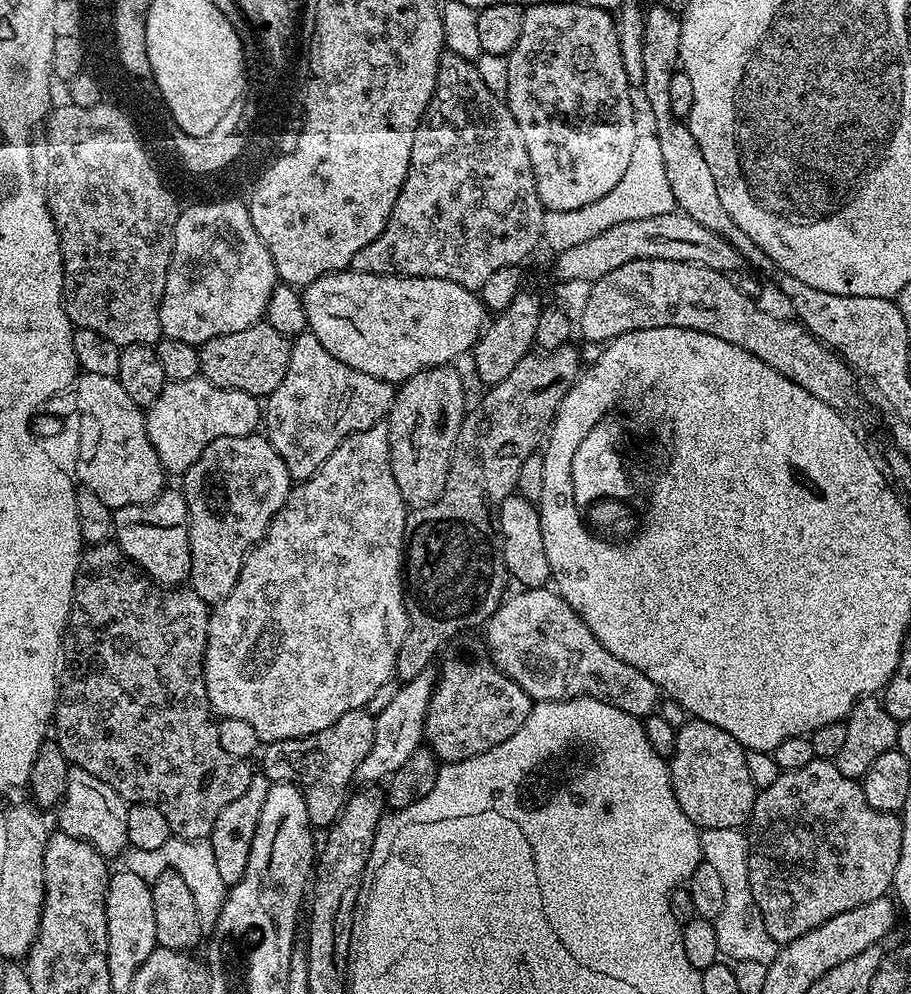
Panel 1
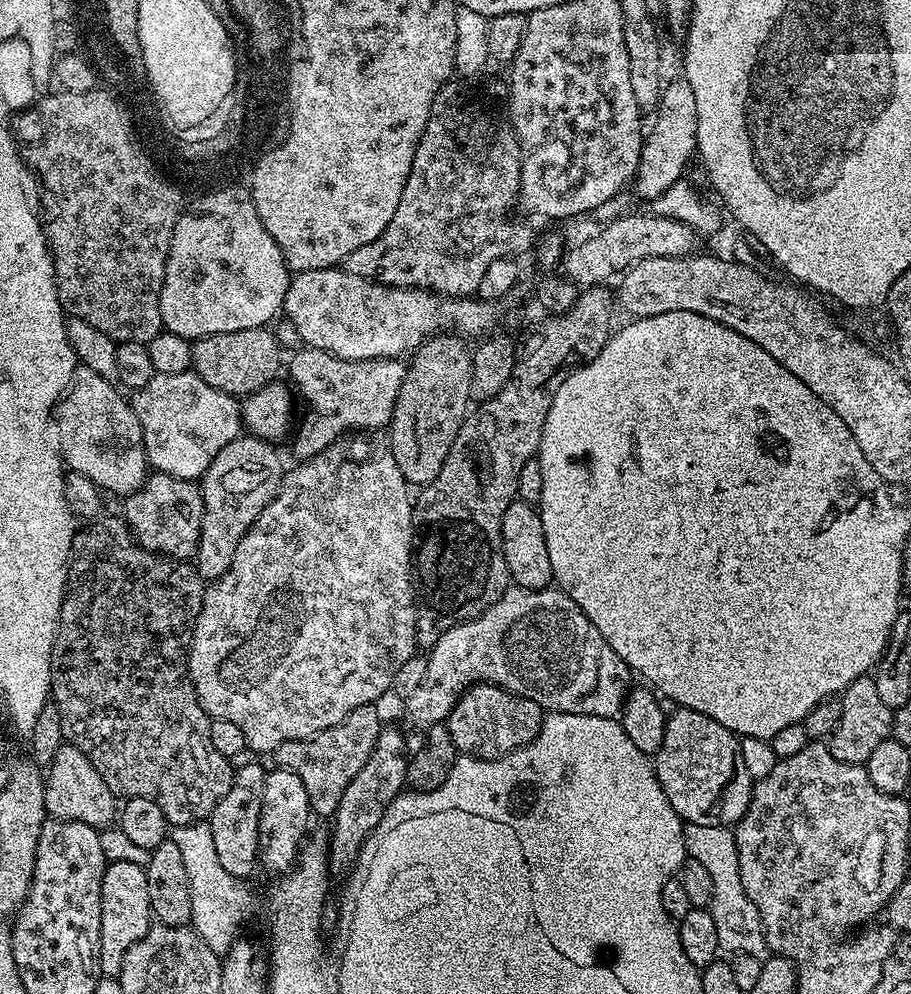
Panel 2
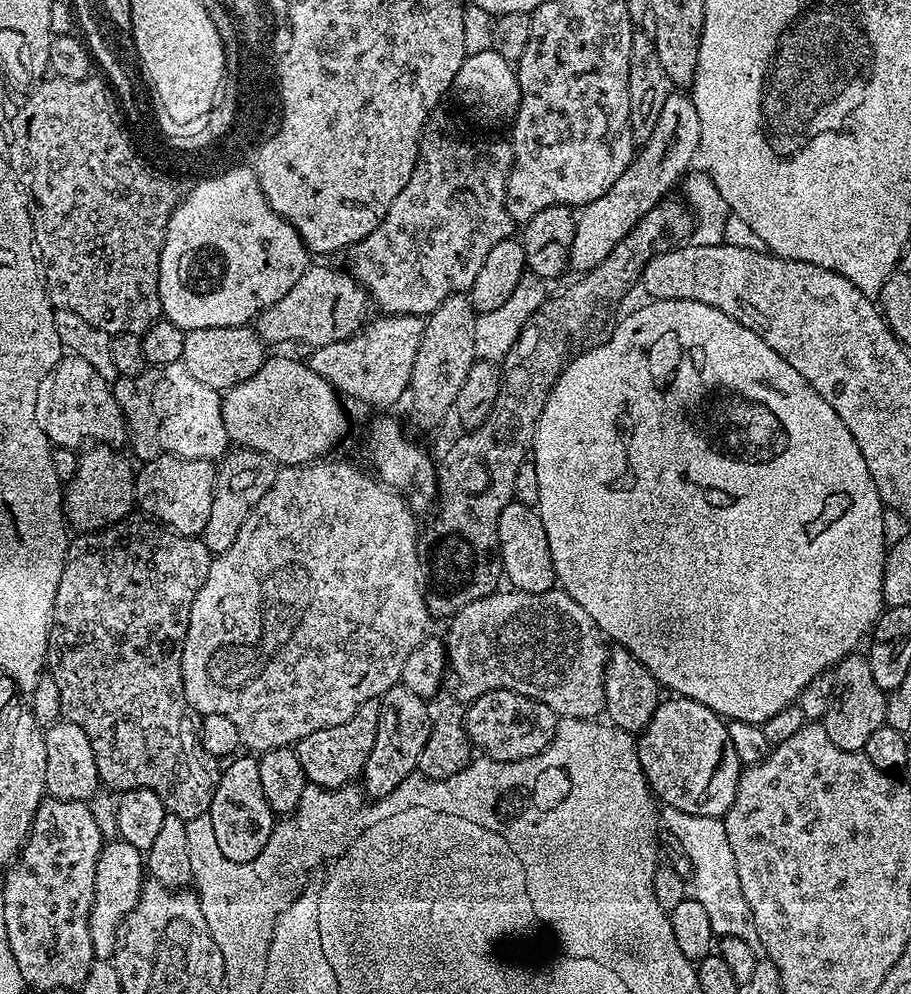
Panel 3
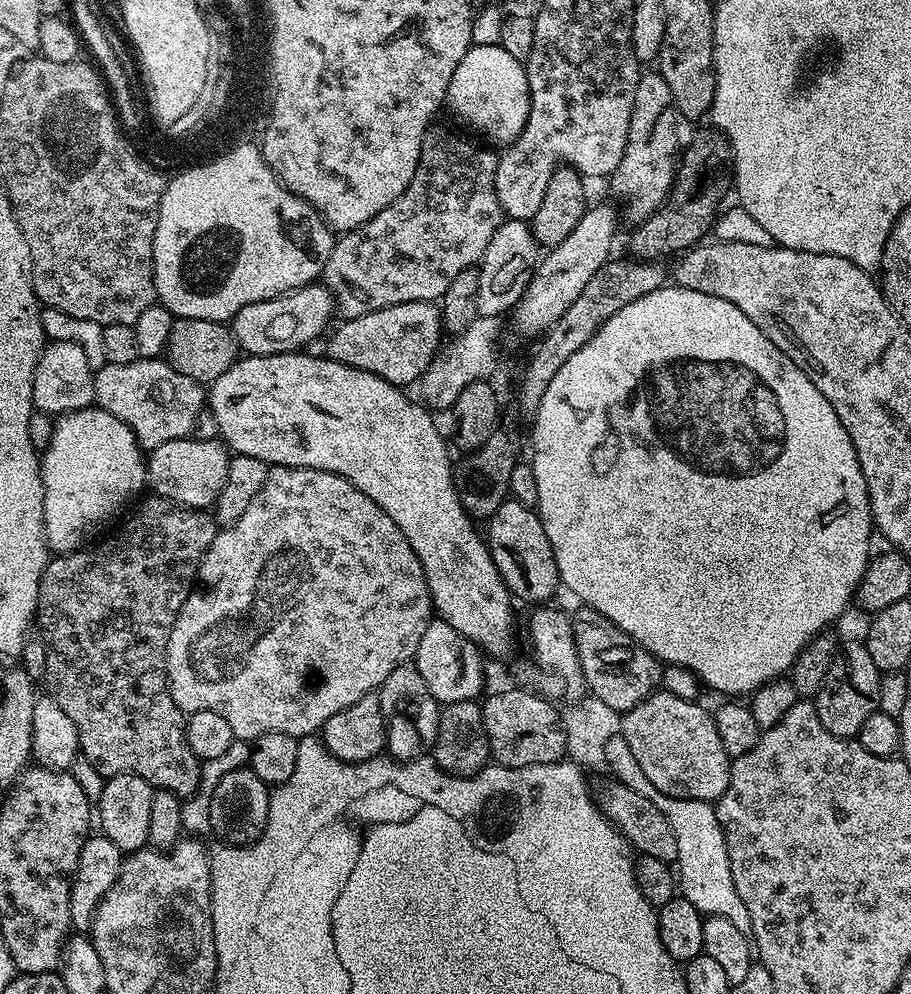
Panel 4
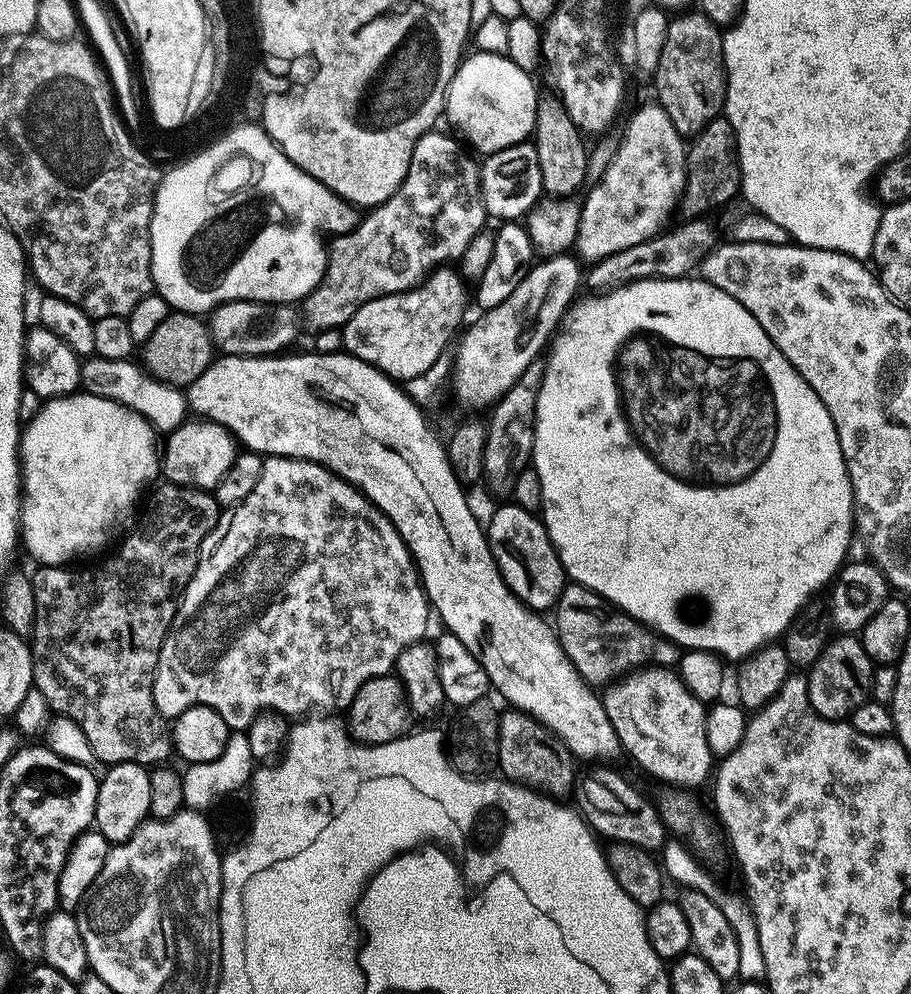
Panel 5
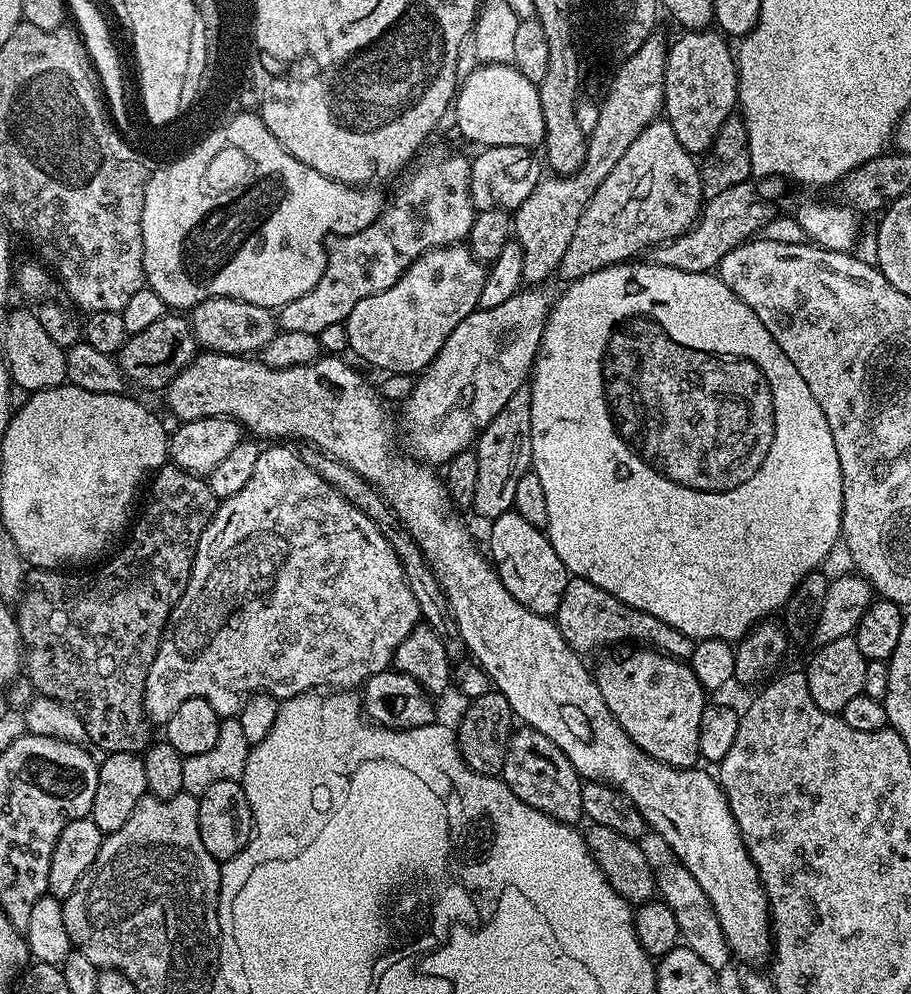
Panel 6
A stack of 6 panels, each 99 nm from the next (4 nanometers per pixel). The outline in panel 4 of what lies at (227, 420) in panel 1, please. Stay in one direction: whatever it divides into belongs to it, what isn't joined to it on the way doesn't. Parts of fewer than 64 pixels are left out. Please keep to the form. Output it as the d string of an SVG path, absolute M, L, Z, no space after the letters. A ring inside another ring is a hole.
M164 358L138 359L129 364L103 364L94 372L94 394L98 407L126 422L144 450L162 446L162 442L191 437L200 411L206 408L205 389L178 374Z

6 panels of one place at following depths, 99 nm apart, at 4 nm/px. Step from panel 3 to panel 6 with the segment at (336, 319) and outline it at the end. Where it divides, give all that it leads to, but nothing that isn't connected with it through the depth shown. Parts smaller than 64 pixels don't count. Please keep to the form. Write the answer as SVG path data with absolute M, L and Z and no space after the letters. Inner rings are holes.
M215 296L206 302L194 305L190 309L190 323L192 333L196 335L196 343L201 349L209 352L221 352L227 356L248 356L259 353L278 331L278 320L273 309L254 306L250 302L242 302L225 296Z

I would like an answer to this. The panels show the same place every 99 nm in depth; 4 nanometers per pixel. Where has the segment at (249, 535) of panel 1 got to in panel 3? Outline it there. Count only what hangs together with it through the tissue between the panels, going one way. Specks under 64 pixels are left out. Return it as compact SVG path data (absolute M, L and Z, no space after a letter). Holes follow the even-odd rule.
M237 447L219 461L216 469L214 502L210 502L210 518L202 533L204 545L208 547L209 552L219 554L230 548L234 538L238 538L238 530L242 522L246 522L250 510L254 510L254 506L262 502L266 490L274 486L277 471L278 465L275 460L249 448Z

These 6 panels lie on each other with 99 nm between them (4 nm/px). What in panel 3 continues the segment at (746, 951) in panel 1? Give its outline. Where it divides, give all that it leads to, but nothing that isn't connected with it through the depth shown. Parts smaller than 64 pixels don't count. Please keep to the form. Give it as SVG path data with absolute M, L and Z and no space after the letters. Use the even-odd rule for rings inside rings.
M664 806L659 809L659 819L668 832L680 843L688 864L692 867L690 892L702 902L710 917L710 926L717 937L742 938L757 958L764 956L764 947L758 938L758 926L754 926L754 914L746 898L742 898L742 885L738 883L738 866L734 866L734 850L730 850L730 838L726 838L723 819L714 816L686 814L682 810Z

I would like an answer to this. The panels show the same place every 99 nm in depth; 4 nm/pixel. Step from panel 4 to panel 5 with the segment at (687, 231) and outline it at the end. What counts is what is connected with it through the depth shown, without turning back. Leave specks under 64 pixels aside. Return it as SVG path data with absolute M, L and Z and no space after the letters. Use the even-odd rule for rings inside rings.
M726 118L711 120L687 145L688 177L684 183L684 195L678 205L684 218L704 218L727 200L737 199L740 192L740 159L736 153L736 135Z

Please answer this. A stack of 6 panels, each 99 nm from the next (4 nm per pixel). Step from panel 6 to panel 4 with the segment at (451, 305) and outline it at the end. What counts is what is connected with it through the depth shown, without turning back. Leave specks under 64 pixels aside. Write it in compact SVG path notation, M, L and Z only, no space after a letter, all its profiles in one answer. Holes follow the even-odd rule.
M427 300L386 306L357 320L344 320L341 325L336 333L327 337L328 356L397 386L415 385L442 348L440 310Z

